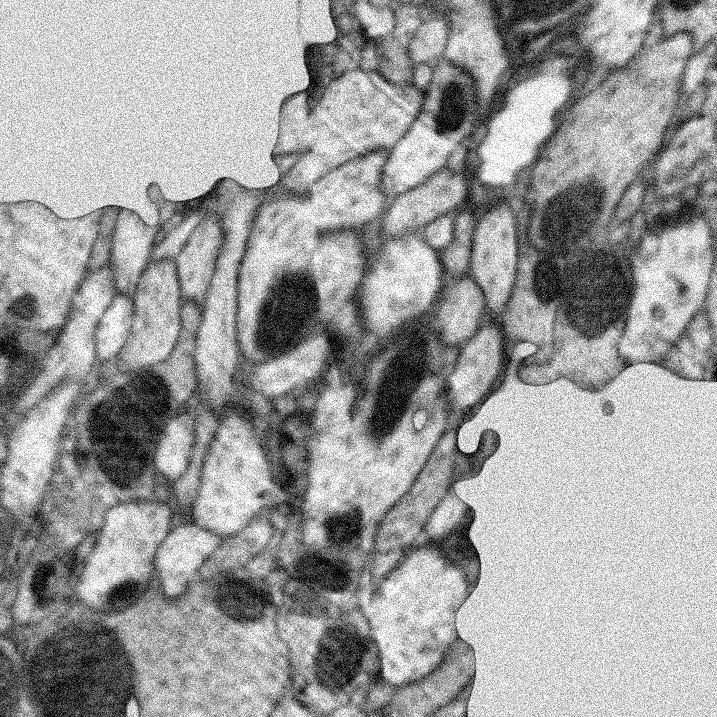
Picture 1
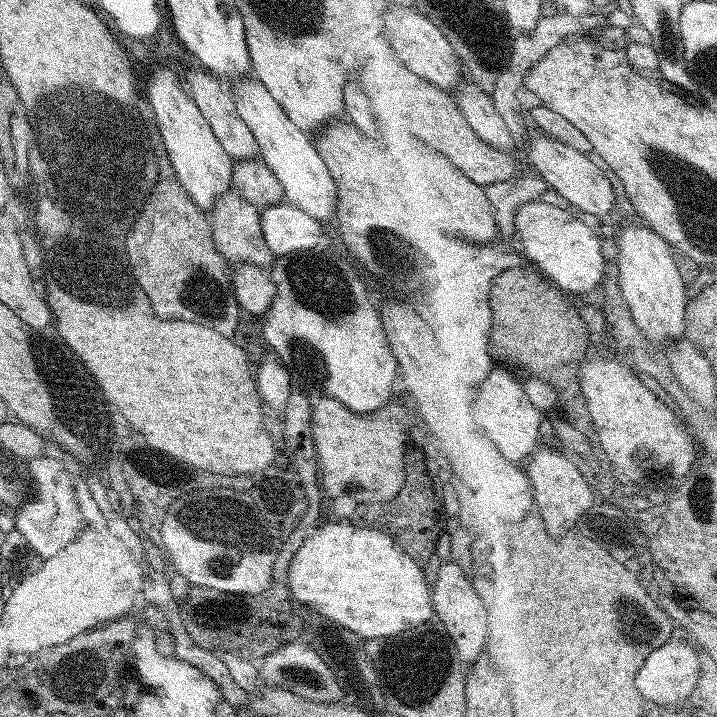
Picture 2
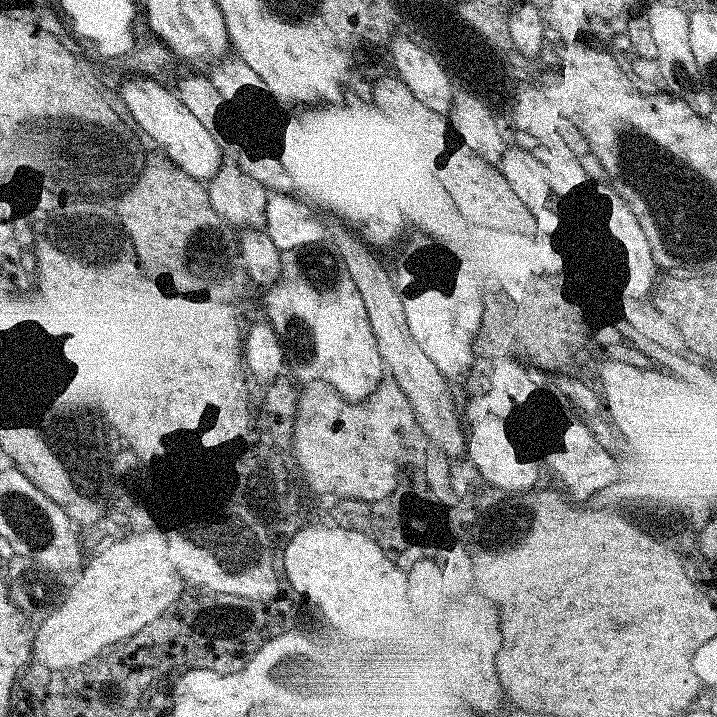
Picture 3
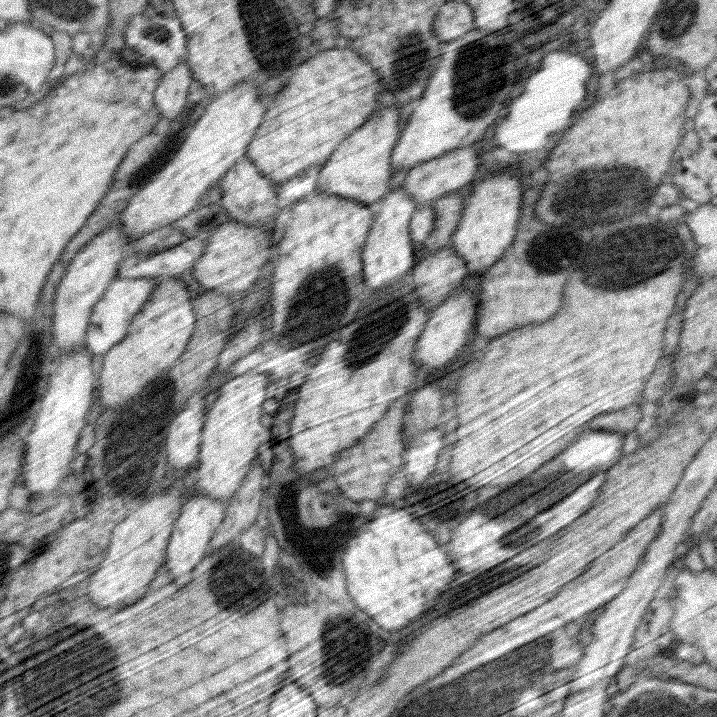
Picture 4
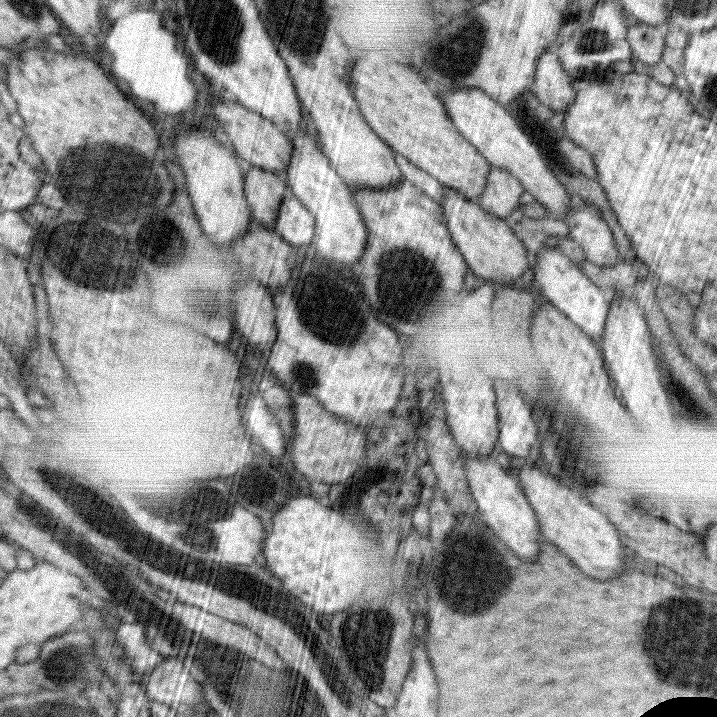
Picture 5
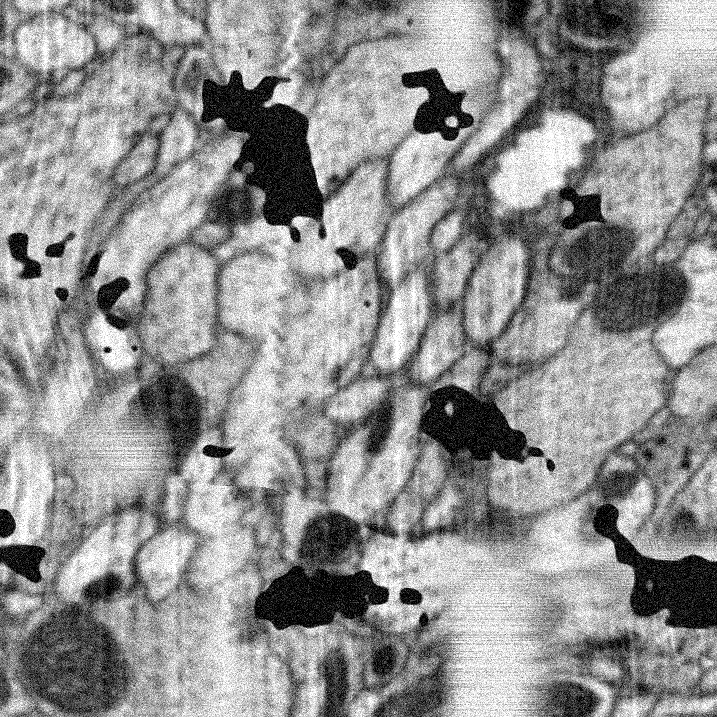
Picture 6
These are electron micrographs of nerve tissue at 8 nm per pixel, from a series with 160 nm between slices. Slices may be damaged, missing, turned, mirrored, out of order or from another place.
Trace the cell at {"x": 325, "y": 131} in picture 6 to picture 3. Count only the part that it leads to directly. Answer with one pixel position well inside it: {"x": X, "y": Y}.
{"x": 483, "y": 197}

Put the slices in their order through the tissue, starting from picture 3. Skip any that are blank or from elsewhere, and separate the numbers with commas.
3, 2, 5, 4, 1, 6

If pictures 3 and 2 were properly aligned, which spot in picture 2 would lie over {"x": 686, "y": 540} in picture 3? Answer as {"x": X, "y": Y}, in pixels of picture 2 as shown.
{"x": 647, "y": 556}

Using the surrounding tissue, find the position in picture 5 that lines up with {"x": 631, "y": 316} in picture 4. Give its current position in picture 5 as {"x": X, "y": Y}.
{"x": 96, "y": 332}

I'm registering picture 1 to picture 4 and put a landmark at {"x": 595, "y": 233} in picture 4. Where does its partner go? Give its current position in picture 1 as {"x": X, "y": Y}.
{"x": 571, "y": 250}

